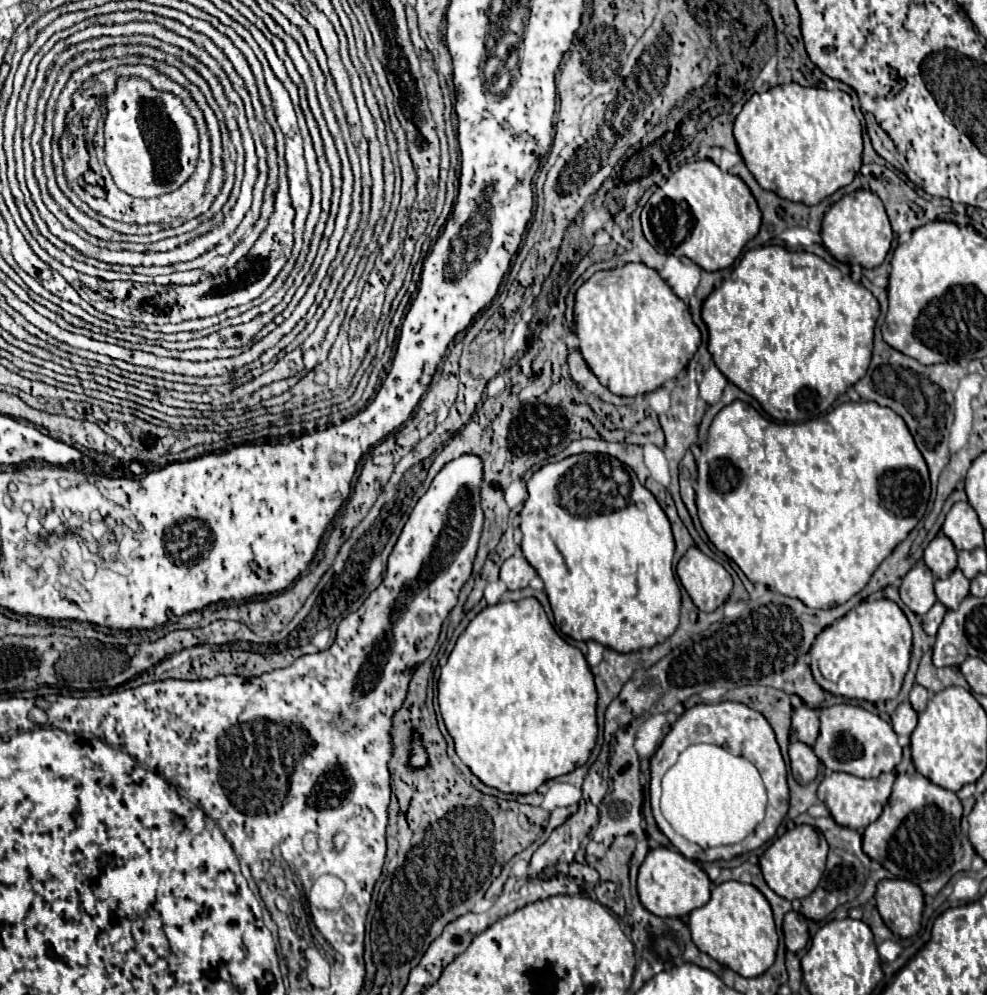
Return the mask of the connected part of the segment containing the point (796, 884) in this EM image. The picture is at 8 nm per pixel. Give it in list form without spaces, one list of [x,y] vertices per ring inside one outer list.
[[[801,824],[785,832],[781,838],[777,838],[759,858],[759,866],[765,876],[765,882],[775,894],[779,894],[785,900],[797,900],[797,898],[809,896],[817,888],[825,872],[827,850],[829,846],[827,846],[825,836],[817,828],[809,824]]]

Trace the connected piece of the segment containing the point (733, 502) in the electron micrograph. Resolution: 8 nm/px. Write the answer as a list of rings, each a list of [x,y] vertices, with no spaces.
[[[735,400],[733,404],[725,406],[710,425],[707,438],[707,452],[705,452],[709,472],[699,474],[697,480],[697,510],[699,520],[703,524],[705,534],[715,544],[717,550],[721,550],[725,556],[729,556],[751,582],[761,582],[771,590],[777,590],[783,596],[797,598],[809,608],[835,608],[839,604],[845,604],[851,596],[861,592],[873,572],[879,568],[879,564],[893,552],[893,548],[907,538],[907,534],[917,526],[917,522],[923,518],[927,510],[929,500],[929,472],[927,464],[917,450],[913,436],[909,434],[903,418],[895,414],[891,408],[883,408],[875,402],[847,402],[829,411],[819,418],[813,418],[809,422],[779,423],[765,420],[753,406]]]

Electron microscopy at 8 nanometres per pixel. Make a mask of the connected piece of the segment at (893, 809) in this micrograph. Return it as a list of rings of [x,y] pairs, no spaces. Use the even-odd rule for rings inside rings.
[[[899,774],[883,814],[869,824],[863,834],[865,854],[881,862],[897,878],[915,882],[925,894],[937,896],[953,876],[953,842],[959,834],[959,820],[953,816],[953,804],[963,808],[955,792],[933,784],[921,774]]]

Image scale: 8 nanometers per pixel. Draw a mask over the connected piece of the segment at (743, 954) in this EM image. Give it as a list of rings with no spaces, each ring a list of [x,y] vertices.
[[[735,880],[713,886],[711,900],[689,914],[689,930],[701,952],[729,966],[743,978],[761,976],[775,962],[777,930],[773,912],[767,898],[755,886]]]

